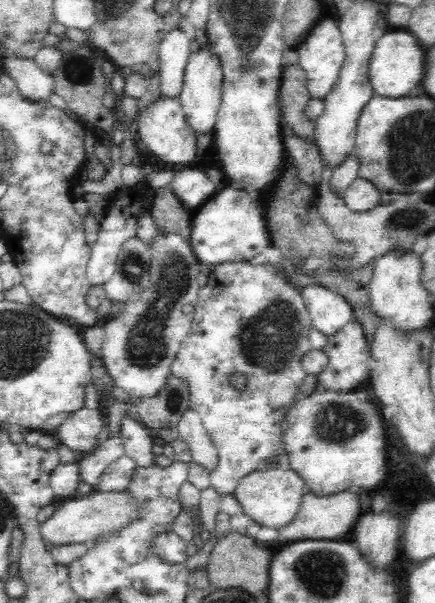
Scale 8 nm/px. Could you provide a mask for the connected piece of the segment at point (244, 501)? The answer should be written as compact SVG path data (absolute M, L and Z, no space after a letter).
M281 465L263 471L258 469L250 471L250 474L241 478L234 493L243 512L252 521L258 522L261 526L278 530L296 516L305 492L303 478L295 470Z

